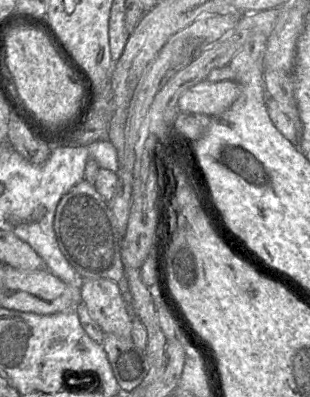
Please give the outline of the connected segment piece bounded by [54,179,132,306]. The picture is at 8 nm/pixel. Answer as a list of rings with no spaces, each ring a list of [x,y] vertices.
[[[83,179],[61,198],[55,212],[54,230],[62,254],[80,280],[112,280],[118,285],[124,300],[132,306],[132,295],[121,260],[121,237],[117,224],[110,204],[94,185]]]

